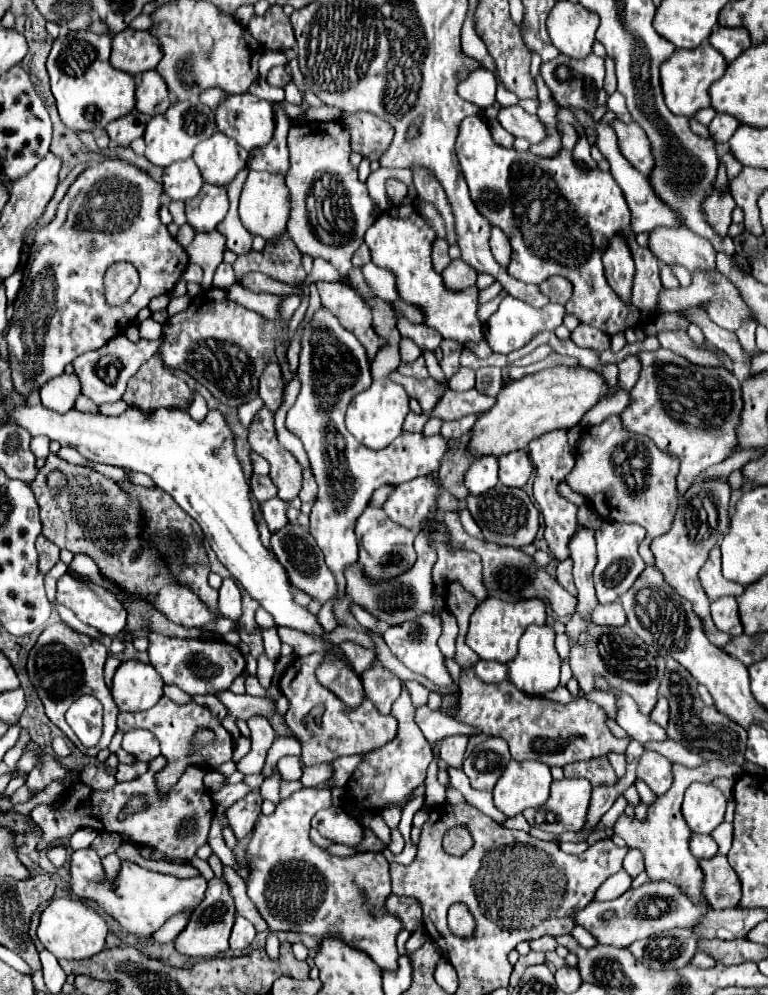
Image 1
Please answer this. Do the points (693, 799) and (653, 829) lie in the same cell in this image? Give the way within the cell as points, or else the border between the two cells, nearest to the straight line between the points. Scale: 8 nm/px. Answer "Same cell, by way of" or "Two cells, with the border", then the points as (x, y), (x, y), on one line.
Two cells, with the border (693, 833), (690, 830), (688, 824), (686, 824), (684, 815), (682, 814), (681, 807), (683, 804), (684, 794), (693, 783), (712, 783)

